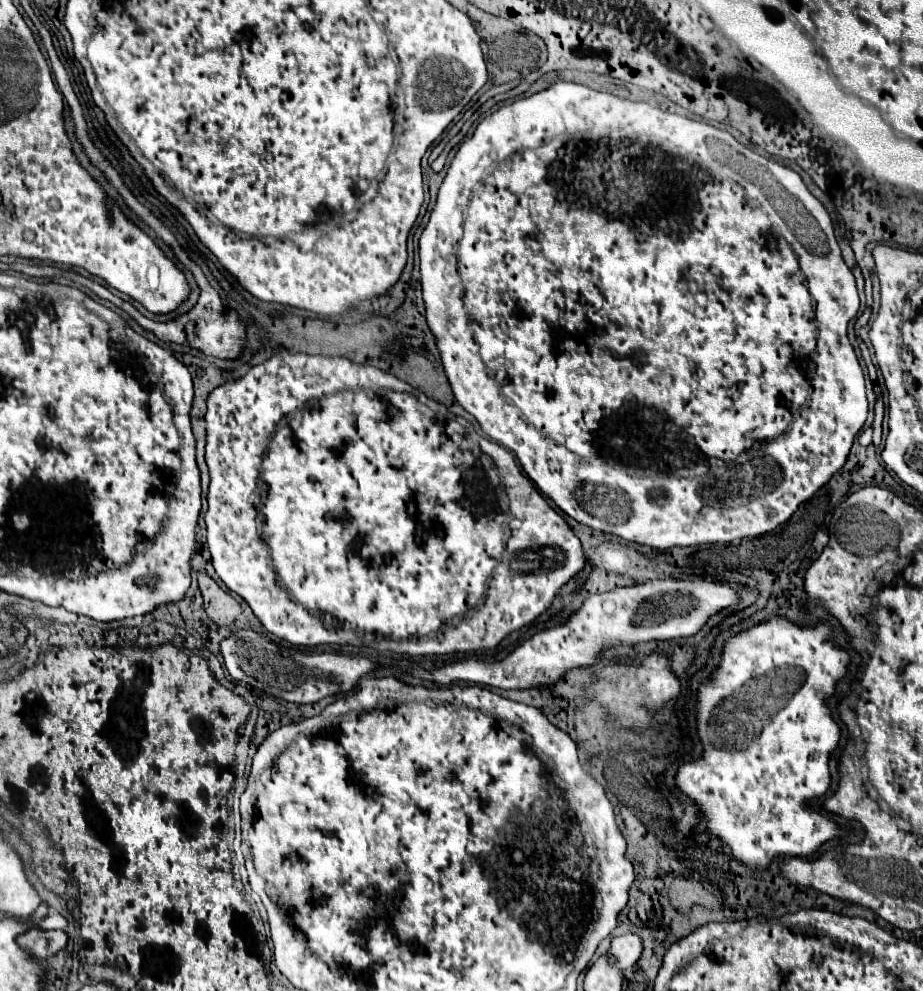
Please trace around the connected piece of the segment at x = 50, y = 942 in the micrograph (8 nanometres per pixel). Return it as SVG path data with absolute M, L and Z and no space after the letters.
M30 928L16 938L18 946L36 958L50 958L64 950L66 934L64 930L40 930Z

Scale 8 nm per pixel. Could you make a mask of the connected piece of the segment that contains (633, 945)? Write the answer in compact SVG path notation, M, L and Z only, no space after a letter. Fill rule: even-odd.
M624 934L624 936L612 938L610 948L608 948L606 954L610 956L610 964L612 964L612 958L614 958L614 964L620 970L626 970L628 966L636 964L636 960L640 958L642 940L640 940L638 934Z

